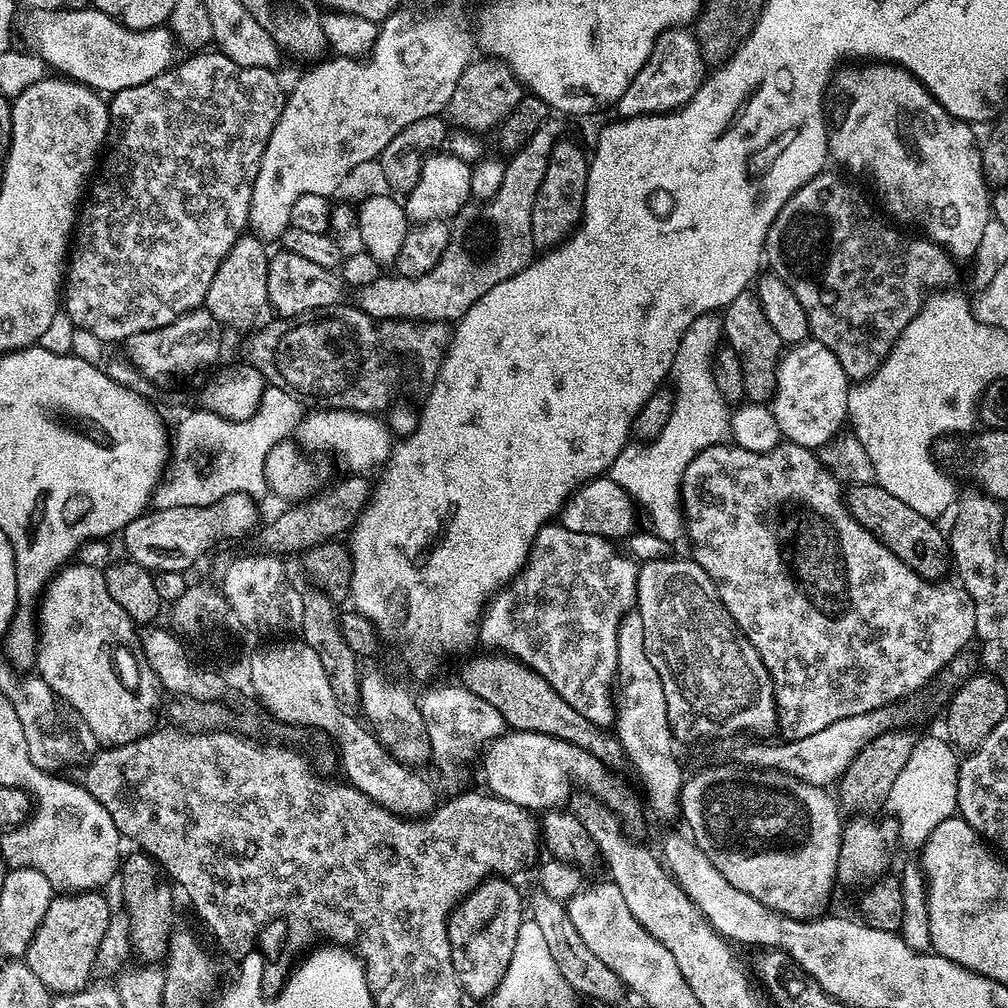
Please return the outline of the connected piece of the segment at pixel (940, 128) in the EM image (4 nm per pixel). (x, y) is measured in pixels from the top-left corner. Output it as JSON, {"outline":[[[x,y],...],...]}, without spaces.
{"outline":[[[856,62],[841,67],[832,77],[830,111],[826,119],[831,159],[852,172],[869,176],[877,198],[884,203],[893,221],[917,224],[927,239],[940,245],[957,262],[971,261],[975,257],[986,222],[993,219],[994,200],[990,192],[988,196],[990,185],[984,178],[980,161],[982,148],[979,143],[976,145],[973,125],[955,120],[930,95],[920,79],[911,76],[899,64],[887,62]]]}

